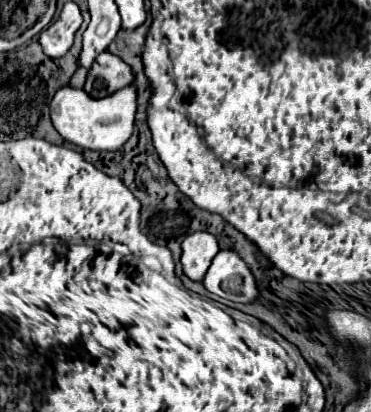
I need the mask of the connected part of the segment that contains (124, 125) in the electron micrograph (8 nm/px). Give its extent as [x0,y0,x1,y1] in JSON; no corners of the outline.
[50,87,136,151]

